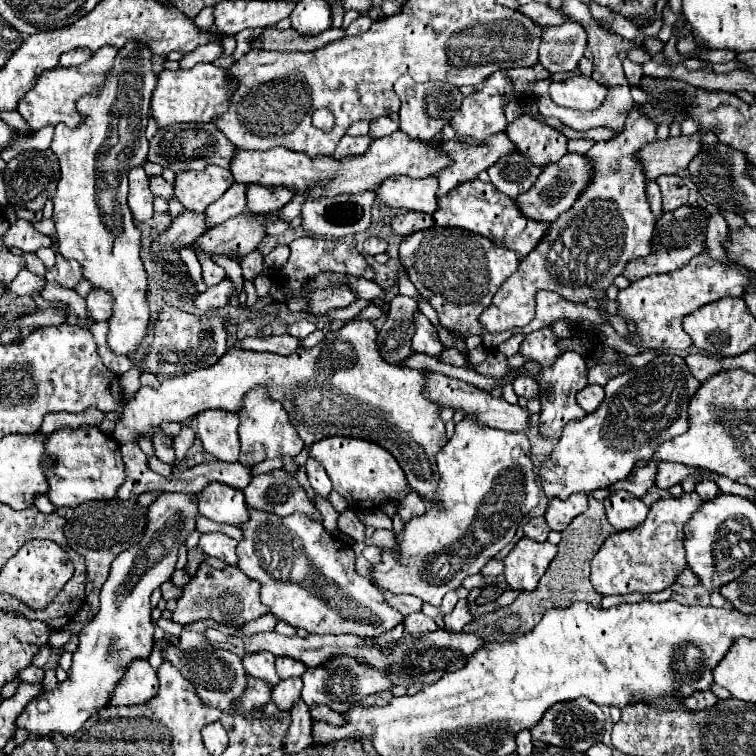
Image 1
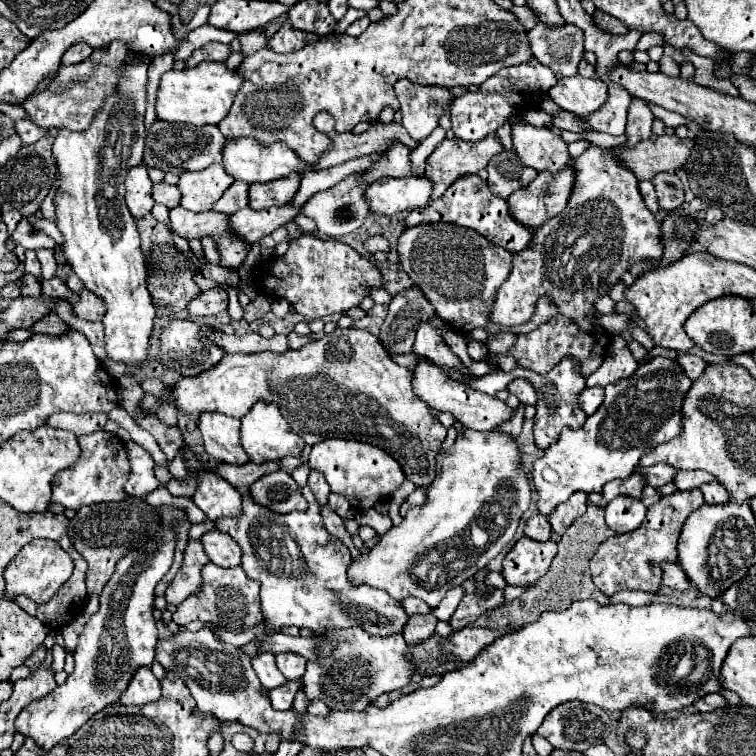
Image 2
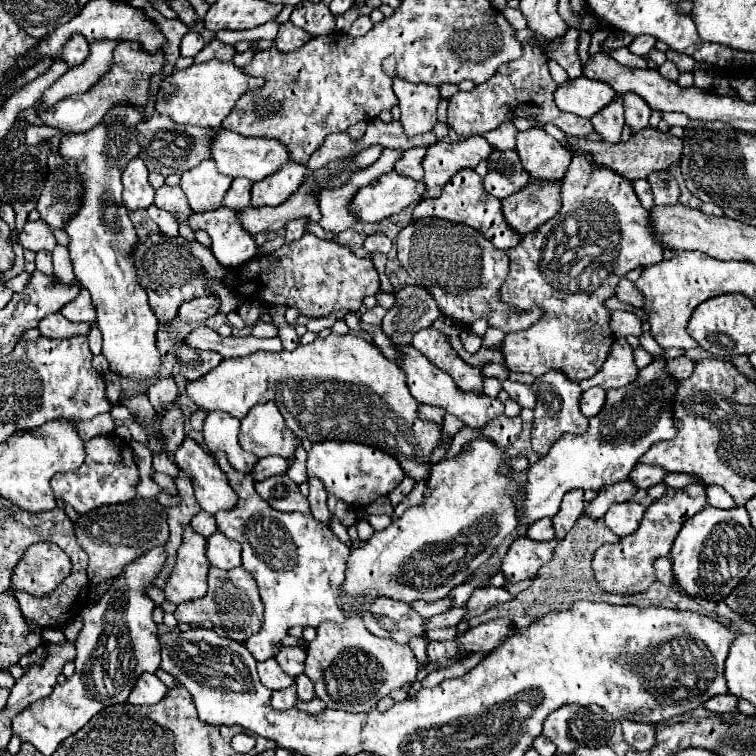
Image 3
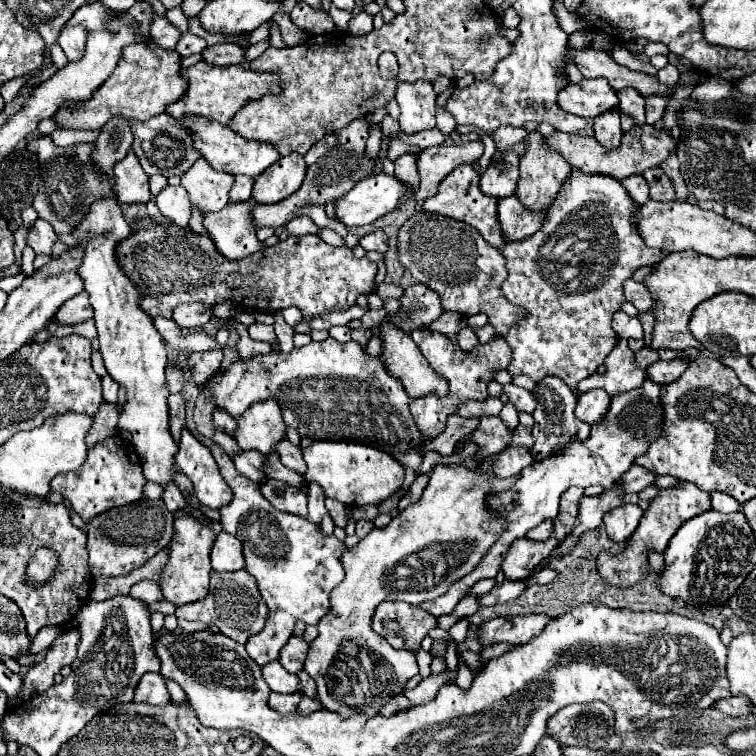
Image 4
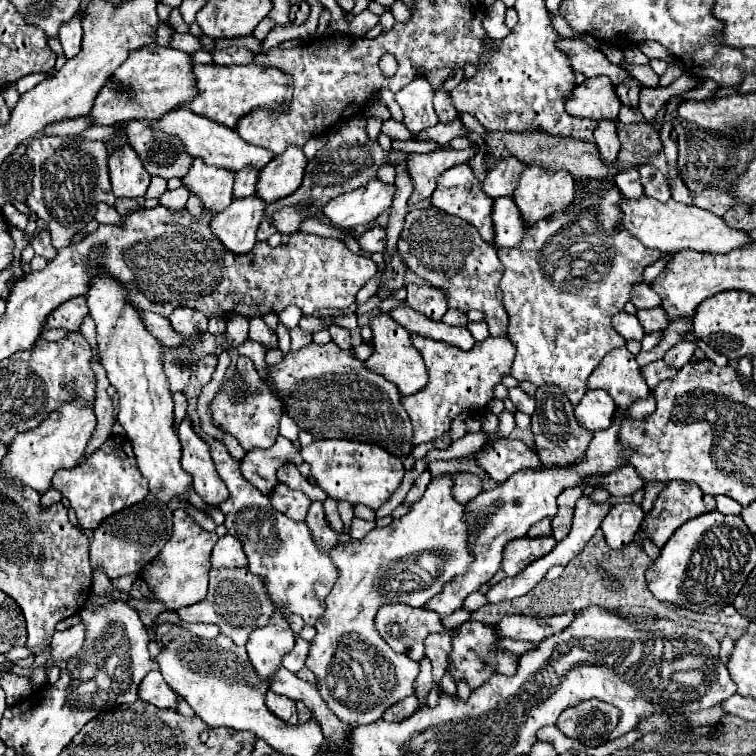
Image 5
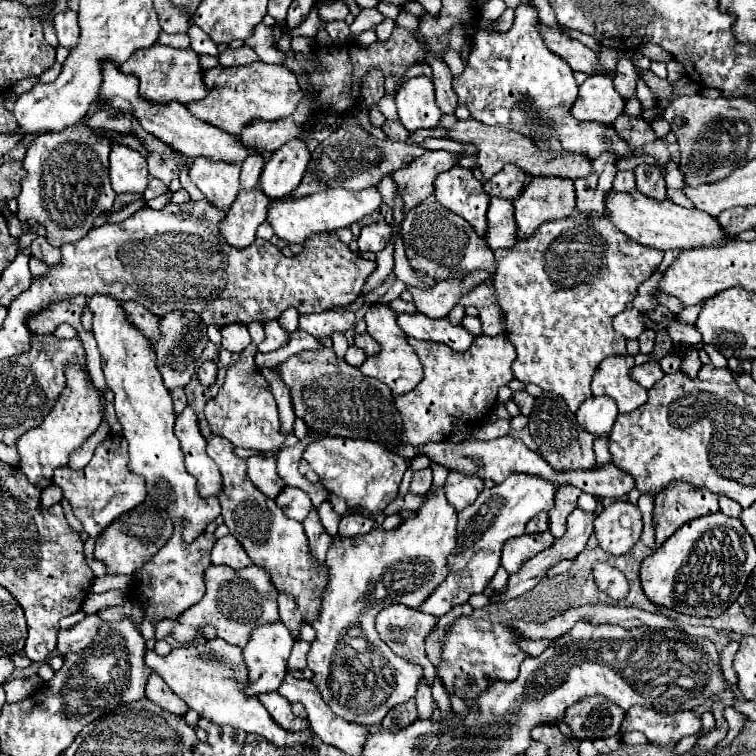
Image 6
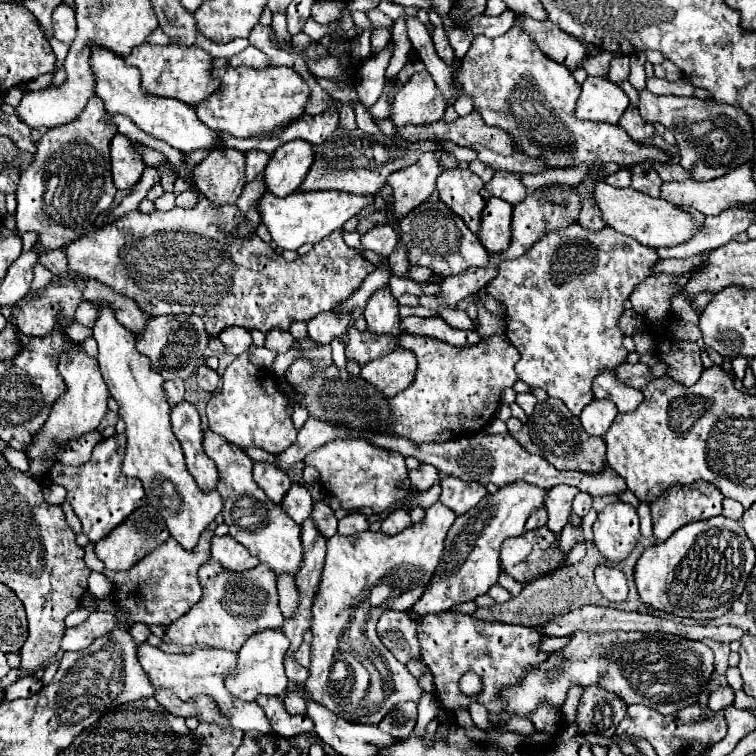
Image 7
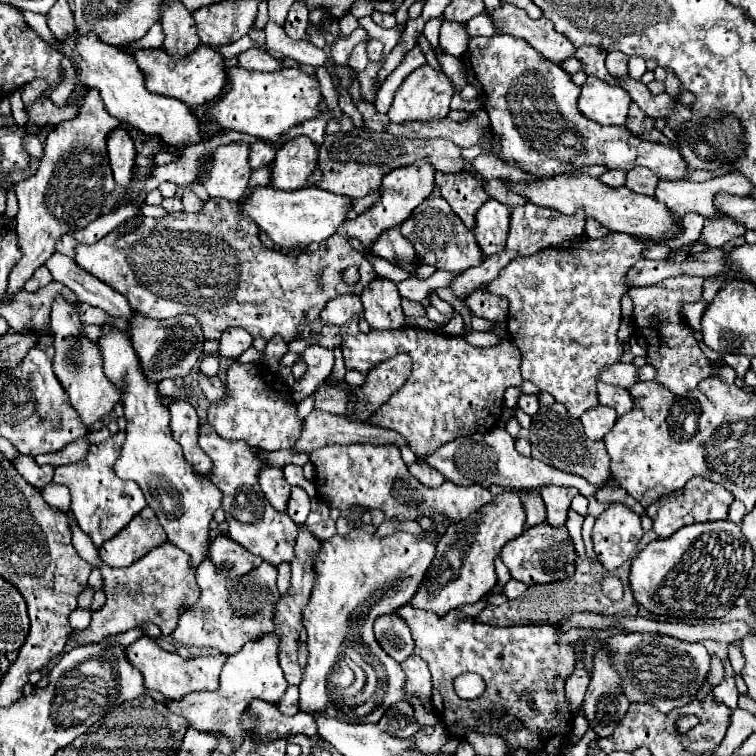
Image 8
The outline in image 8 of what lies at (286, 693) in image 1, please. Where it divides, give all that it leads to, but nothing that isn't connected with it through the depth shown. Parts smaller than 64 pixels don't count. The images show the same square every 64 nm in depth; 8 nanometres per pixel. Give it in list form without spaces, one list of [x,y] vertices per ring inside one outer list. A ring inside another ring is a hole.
[[[252,700],[248,706],[254,714],[258,714],[256,736],[264,740],[288,738],[292,734],[306,734],[316,736],[316,722],[314,716],[308,712],[298,712],[296,716],[284,716],[276,704],[268,704],[264,700]]]

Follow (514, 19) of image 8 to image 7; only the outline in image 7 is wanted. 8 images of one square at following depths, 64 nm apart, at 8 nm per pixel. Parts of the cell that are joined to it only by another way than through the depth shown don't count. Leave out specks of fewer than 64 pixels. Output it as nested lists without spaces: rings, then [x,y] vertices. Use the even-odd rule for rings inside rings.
[[[524,18],[522,22],[524,22],[524,30],[536,40],[538,48],[552,60],[564,64],[566,68],[576,70],[588,58],[586,46],[574,36],[568,36],[568,32],[560,30],[556,24],[548,20],[536,22],[532,18]]]

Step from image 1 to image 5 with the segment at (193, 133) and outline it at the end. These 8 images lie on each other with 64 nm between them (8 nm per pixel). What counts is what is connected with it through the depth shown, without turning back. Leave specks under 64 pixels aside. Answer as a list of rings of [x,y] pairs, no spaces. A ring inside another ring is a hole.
[[[126,122],[124,132],[128,134],[130,146],[150,176],[162,176],[164,180],[170,180],[172,176],[182,178],[190,170],[194,156],[188,156],[188,152],[184,152],[180,140],[172,140],[172,136],[156,132],[156,128],[152,128],[152,122]]]

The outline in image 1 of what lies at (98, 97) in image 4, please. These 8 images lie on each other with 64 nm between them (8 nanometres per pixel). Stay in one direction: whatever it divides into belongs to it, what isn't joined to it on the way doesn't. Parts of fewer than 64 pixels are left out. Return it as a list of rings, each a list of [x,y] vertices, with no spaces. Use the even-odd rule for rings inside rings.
[[[106,46],[106,48],[100,48],[100,52],[92,54],[92,58],[86,64],[74,66],[74,68],[56,66],[50,72],[44,72],[36,80],[36,86],[20,100],[20,104],[18,104],[20,116],[28,122],[28,126],[32,130],[40,130],[40,128],[44,128],[48,124],[54,126],[58,122],[64,122],[66,126],[74,128],[76,124],[80,124],[80,114],[76,112],[76,100],[80,96],[100,88],[100,84],[104,82],[104,76],[112,70],[114,56],[116,56],[116,48]]]

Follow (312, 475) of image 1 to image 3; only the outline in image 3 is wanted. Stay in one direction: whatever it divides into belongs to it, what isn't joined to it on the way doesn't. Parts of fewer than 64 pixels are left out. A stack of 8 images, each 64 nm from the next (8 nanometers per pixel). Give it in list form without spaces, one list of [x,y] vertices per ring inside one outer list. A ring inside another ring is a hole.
[[[310,478],[310,480],[308,480],[308,486],[310,486],[308,502],[310,502],[312,516],[314,516],[316,520],[322,520],[324,524],[328,524],[328,522],[330,522],[330,512],[328,512],[328,508],[326,508],[328,492],[326,492],[324,486],[320,484],[320,480],[316,480],[316,478]]]

